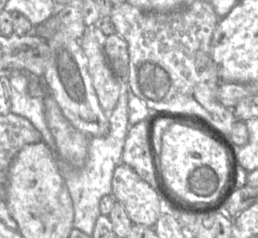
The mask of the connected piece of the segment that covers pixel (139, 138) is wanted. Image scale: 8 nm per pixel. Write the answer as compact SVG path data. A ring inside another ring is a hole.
M154 118L142 120L128 129L121 162L131 167L136 174L154 190L158 182L152 150Z

